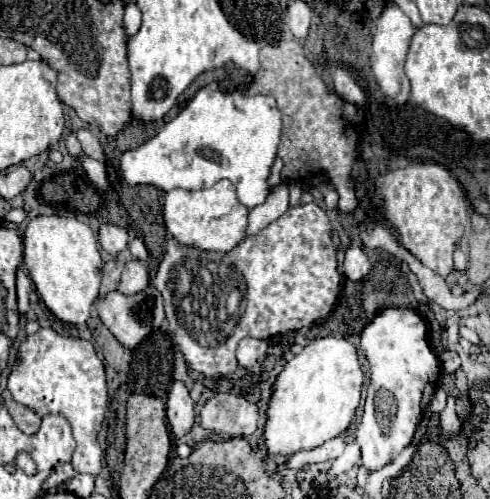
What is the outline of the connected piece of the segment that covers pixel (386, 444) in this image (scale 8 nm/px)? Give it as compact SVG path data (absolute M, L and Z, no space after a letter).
M385 307L381 309L373 321L367 323L367 327L361 331L361 353L369 363L369 387L367 387L367 399L363 407L363 419L357 427L357 443L361 445L363 455L363 467L369 471L377 471L391 463L411 441L417 421L421 419L425 407L429 405L435 389L437 389L437 377L439 377L439 361L433 349L427 341L427 325L421 319L421 315L407 307Z

